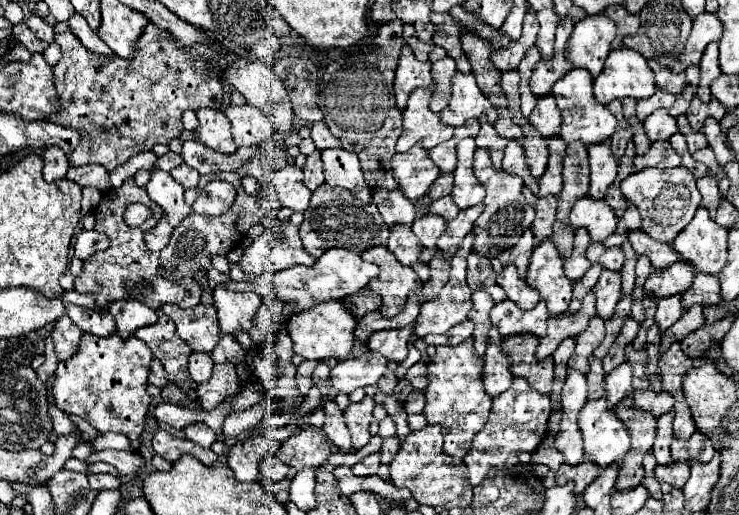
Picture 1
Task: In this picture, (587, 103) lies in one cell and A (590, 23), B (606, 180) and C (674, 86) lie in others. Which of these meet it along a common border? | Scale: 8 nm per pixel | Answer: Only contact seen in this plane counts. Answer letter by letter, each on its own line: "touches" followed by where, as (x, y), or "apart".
A: touches (586, 71)
B: touches (598, 143)
C: apart

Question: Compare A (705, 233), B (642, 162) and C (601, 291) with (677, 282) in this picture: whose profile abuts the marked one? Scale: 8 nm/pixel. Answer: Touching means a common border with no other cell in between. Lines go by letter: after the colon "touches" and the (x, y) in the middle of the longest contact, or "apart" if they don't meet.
A: touches (689, 265)
B: apart
C: apart

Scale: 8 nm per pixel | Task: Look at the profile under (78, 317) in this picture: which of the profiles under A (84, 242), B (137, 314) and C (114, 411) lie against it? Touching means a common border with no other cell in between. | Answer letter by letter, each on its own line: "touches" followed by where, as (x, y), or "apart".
A: apart
B: touches (114, 320)
C: touches (98, 335)

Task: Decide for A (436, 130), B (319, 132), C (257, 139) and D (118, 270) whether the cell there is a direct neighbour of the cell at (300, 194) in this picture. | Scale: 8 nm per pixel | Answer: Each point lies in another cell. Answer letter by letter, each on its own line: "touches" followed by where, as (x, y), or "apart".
A: apart
B: apart
C: apart
D: touches (281, 167)

